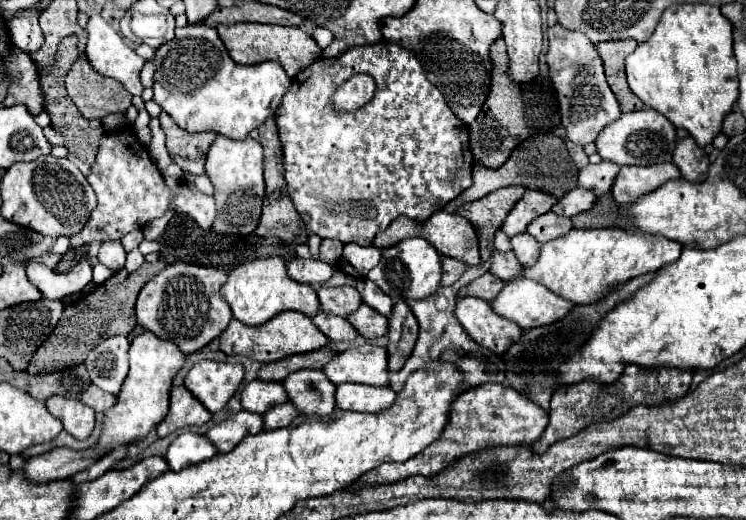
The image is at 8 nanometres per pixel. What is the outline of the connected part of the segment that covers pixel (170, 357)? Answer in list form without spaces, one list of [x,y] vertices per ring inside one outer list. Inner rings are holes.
[[[139,331],[129,347],[129,375],[117,395],[117,403],[103,411],[103,431],[93,449],[97,453],[111,453],[121,445],[131,445],[143,439],[153,427],[163,421],[169,409],[169,389],[175,373],[181,369],[185,357],[173,341],[161,341],[149,331]]]

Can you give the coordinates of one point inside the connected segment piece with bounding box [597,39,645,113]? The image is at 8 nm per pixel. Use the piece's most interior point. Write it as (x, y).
(612, 53)

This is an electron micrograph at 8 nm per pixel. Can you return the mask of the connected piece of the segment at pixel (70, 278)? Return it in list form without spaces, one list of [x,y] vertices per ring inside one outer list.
[[[89,259],[79,261],[67,273],[55,273],[37,261],[29,261],[25,267],[27,267],[29,281],[47,299],[63,299],[67,295],[81,293],[91,283],[91,275],[93,275],[93,267],[91,267]]]

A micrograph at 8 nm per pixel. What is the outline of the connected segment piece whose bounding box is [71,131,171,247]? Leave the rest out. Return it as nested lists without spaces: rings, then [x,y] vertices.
[[[131,131],[103,135],[97,161],[91,167],[87,181],[97,195],[97,207],[93,209],[87,225],[71,237],[71,247],[81,247],[95,239],[121,239],[125,233],[143,227],[147,221],[161,217],[169,209],[171,189],[165,185],[165,179],[151,161],[147,149]]]

